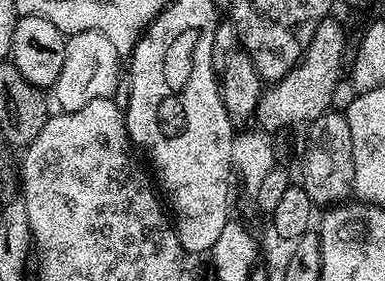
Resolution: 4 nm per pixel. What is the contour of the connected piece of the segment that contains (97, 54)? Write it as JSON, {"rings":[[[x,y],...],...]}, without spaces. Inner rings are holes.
{"rings":[[[80,31],[69,34],[64,47],[64,67],[60,70],[60,79],[56,79],[56,83],[52,87],[52,97],[54,93],[53,100],[56,105],[56,100],[58,100],[57,108],[63,113],[71,113],[80,111],[80,107],[88,107],[88,103],[92,103],[92,99],[113,98],[114,92],[118,89],[118,61],[120,61],[120,55],[116,51],[116,47],[112,47],[108,35],[104,35],[100,31]]]}

